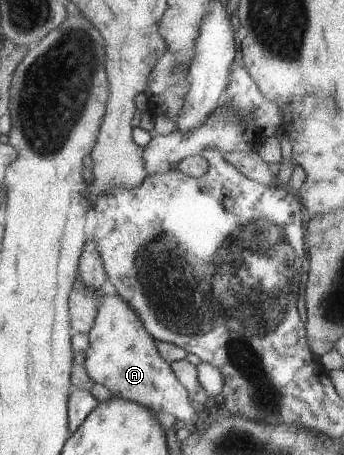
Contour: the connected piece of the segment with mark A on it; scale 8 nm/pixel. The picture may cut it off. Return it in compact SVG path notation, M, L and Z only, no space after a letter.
M119 293L105 295L102 299L94 327L89 333L91 344L85 351L87 355L85 364L90 377L96 384L102 384L112 391L114 397L144 404L157 414L170 413L193 428L197 424L199 413L194 411L189 391L174 373L171 363L168 363L159 352L158 340L150 335L137 311L132 309L132 306Z

